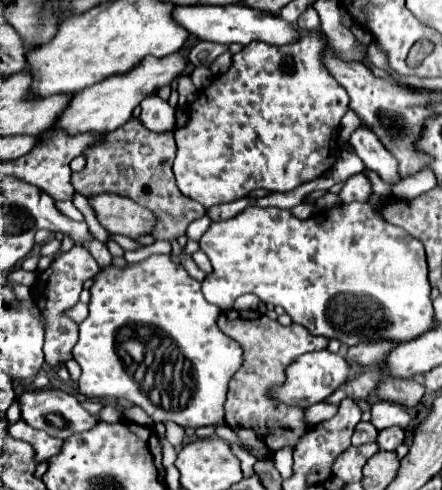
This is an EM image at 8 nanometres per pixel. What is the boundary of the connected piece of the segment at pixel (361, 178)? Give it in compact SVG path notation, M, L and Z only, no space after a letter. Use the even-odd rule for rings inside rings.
M359 172L359 174L355 174L355 176L351 176L347 182L345 182L345 186L343 186L343 190L339 192L339 198L343 200L343 202L369 202L369 198L371 198L371 194L373 194L373 186L371 186L371 182L369 182L369 178L363 174L363 172Z

